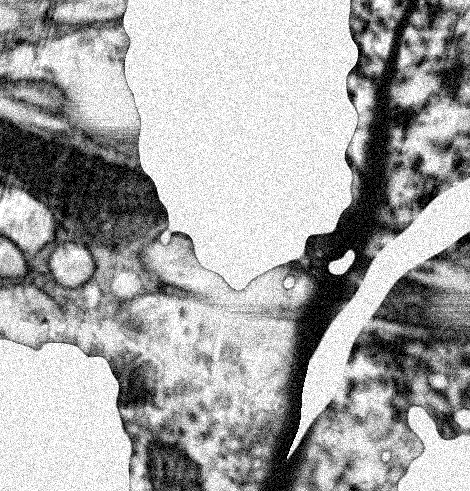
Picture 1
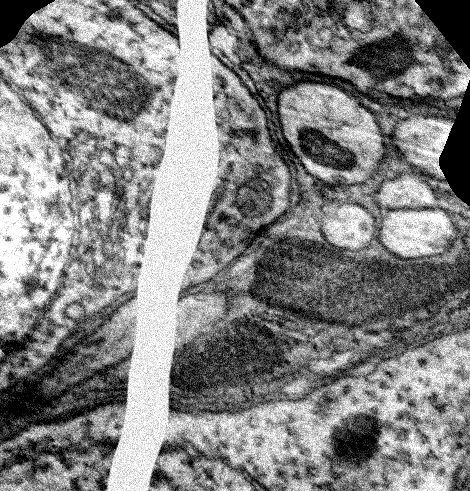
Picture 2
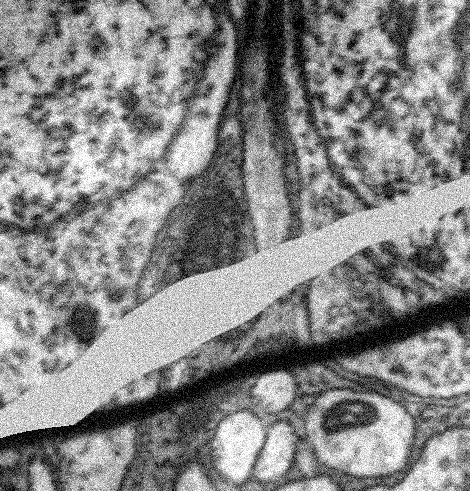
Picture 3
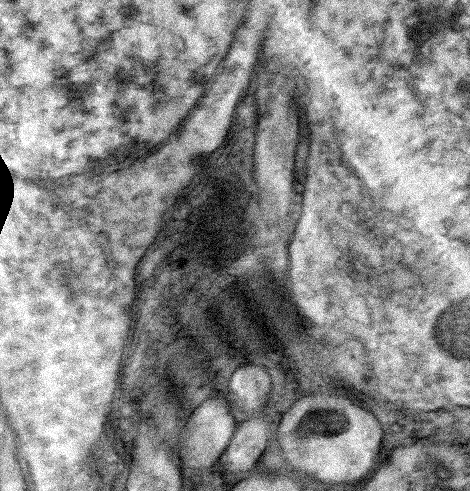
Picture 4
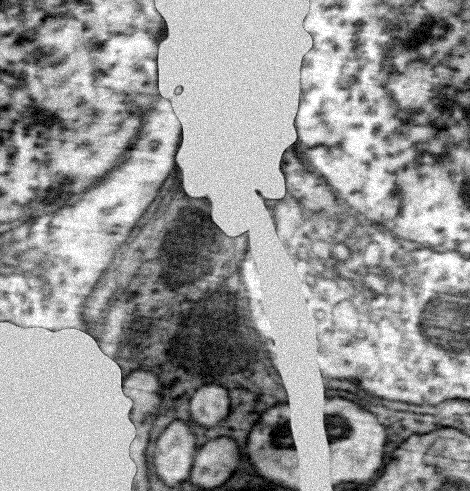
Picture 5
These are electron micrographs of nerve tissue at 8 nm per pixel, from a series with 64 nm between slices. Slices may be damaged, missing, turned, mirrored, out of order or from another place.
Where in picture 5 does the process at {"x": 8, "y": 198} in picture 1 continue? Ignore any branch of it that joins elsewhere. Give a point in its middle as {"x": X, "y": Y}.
{"x": 173, "y": 452}

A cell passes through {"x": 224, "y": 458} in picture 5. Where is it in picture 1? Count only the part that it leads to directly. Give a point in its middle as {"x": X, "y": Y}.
{"x": 3, "y": 259}

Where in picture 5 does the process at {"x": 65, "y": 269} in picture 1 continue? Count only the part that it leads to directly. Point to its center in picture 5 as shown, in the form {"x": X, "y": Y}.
{"x": 211, "y": 405}

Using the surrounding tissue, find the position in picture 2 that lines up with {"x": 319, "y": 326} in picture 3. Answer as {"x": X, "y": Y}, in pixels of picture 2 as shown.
{"x": 216, "y": 263}

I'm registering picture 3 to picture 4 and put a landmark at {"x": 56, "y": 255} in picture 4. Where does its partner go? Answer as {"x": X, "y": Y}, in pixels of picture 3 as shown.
{"x": 61, "y": 301}

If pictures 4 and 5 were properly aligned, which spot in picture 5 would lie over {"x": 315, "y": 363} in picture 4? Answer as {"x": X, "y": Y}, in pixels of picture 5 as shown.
{"x": 276, "y": 379}

